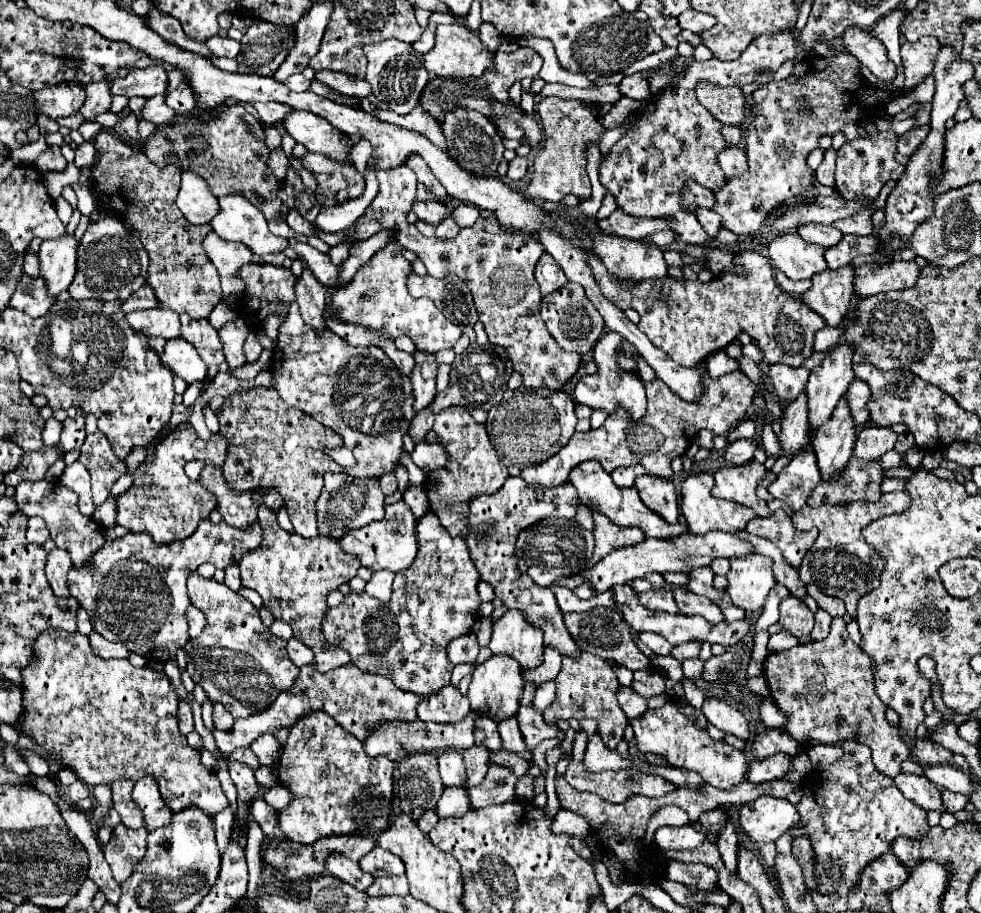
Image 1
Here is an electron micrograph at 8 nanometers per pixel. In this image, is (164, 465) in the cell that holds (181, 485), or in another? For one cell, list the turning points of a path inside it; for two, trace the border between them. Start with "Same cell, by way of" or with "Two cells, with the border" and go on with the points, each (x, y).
Same cell, by way of (169, 480)

